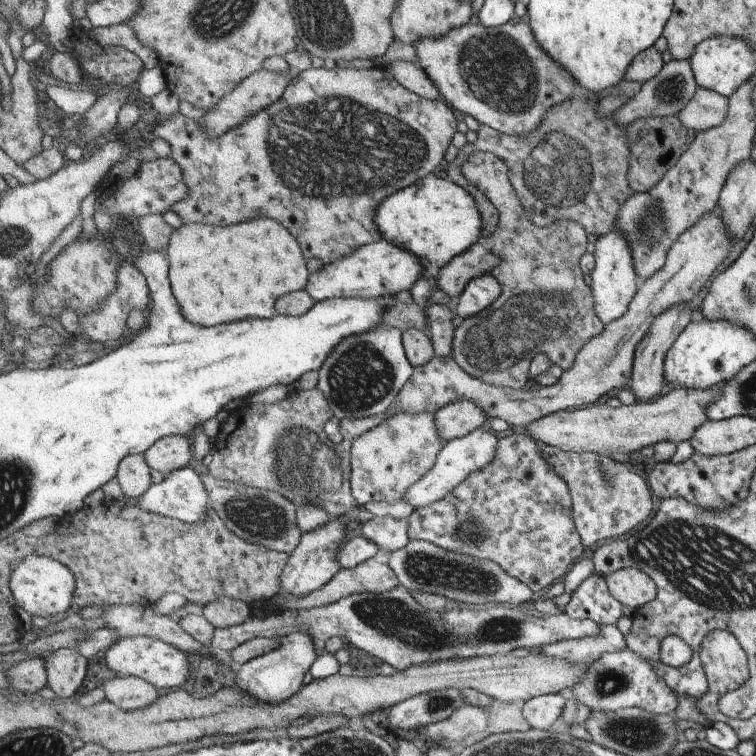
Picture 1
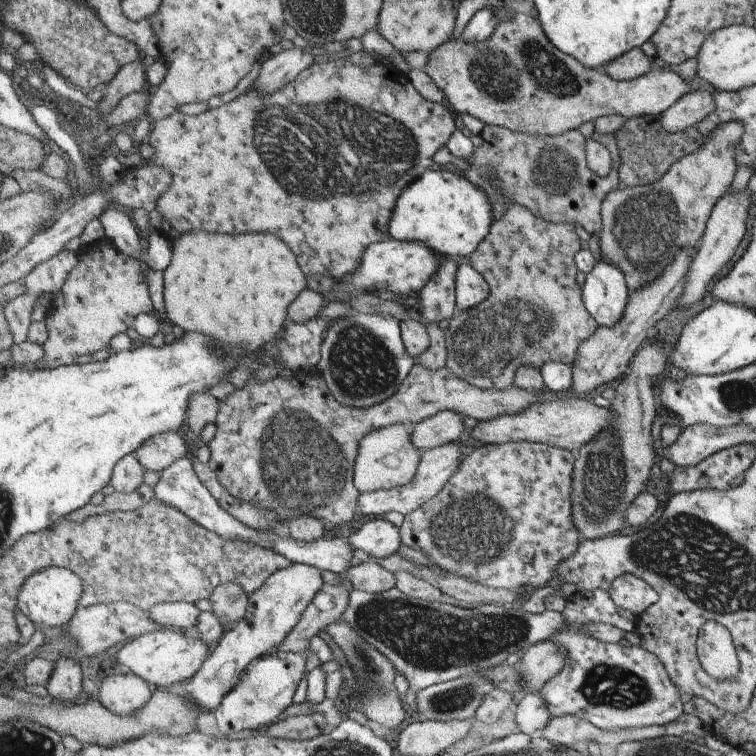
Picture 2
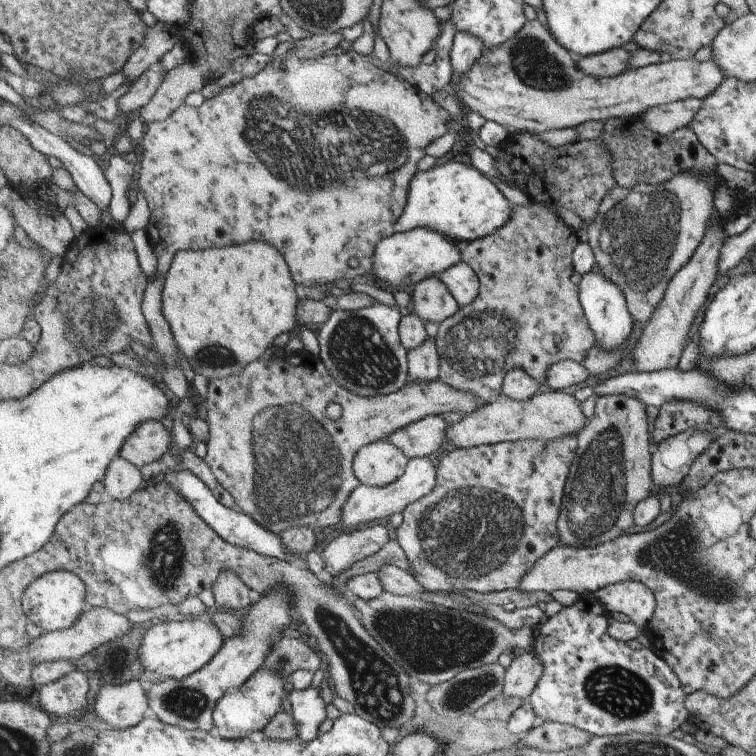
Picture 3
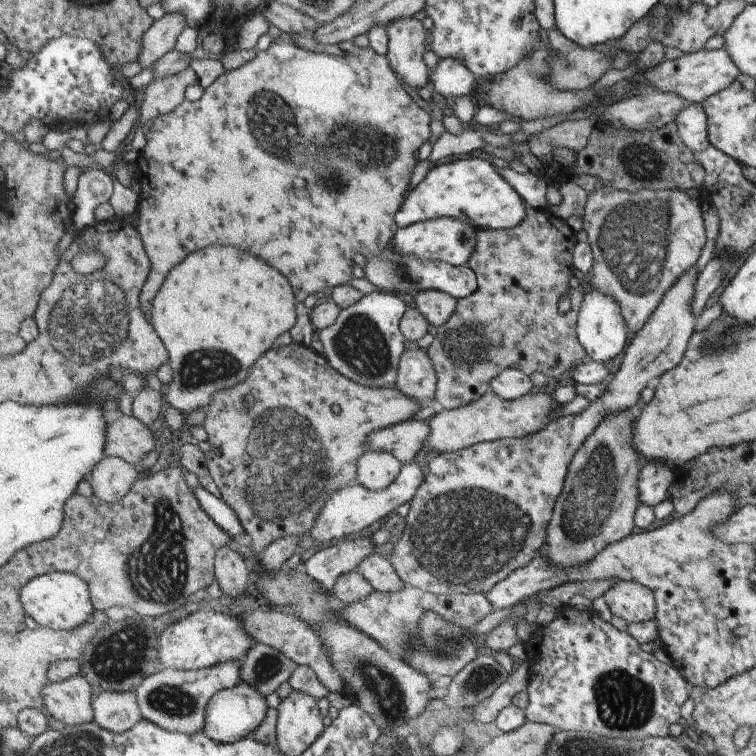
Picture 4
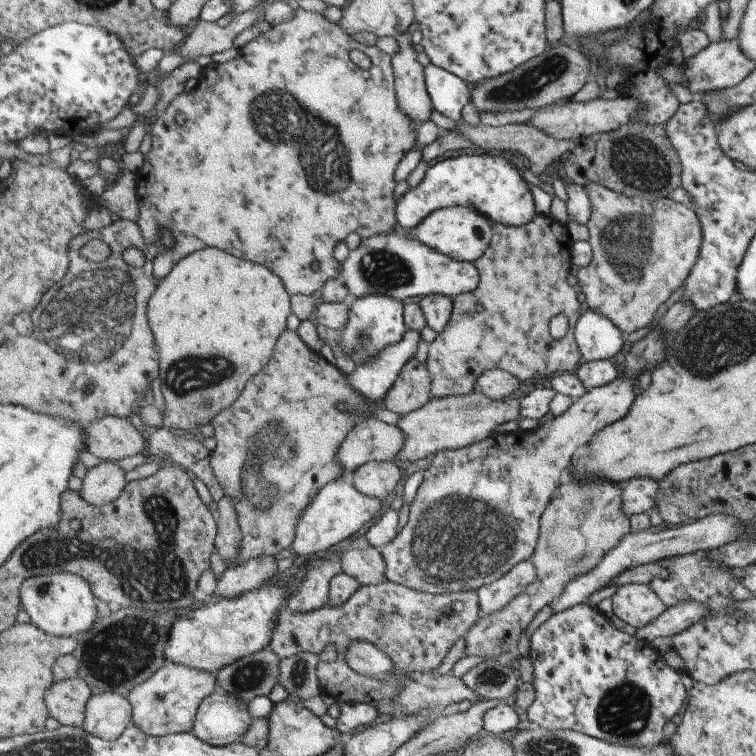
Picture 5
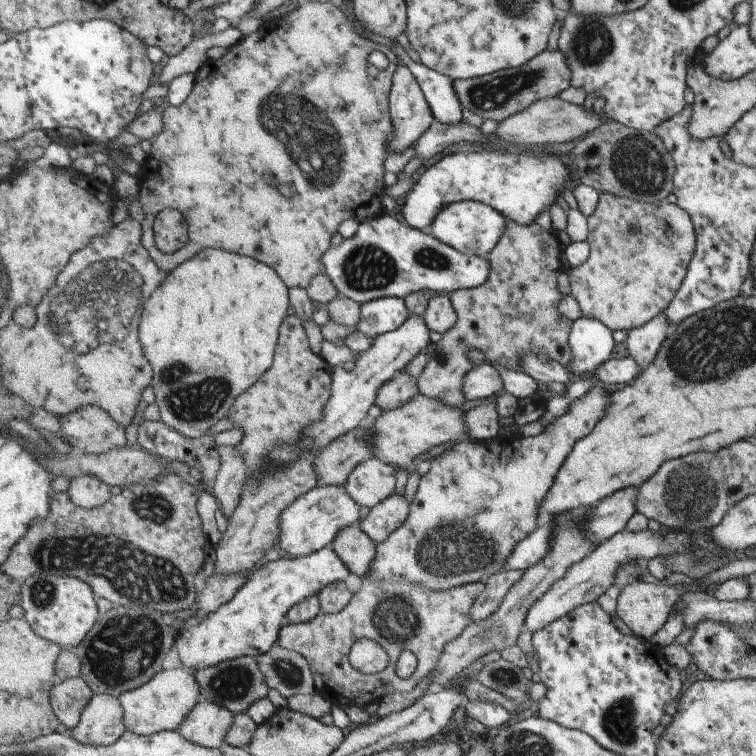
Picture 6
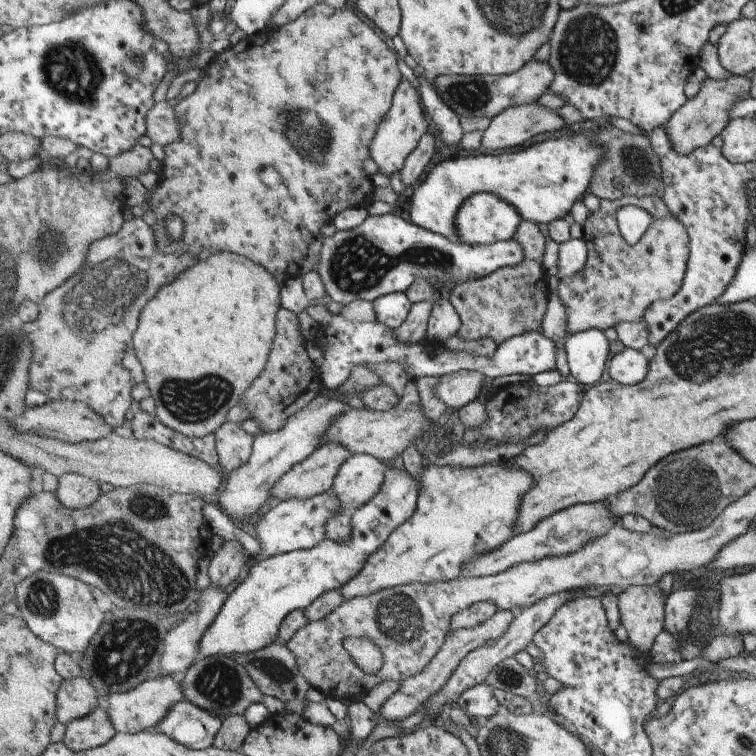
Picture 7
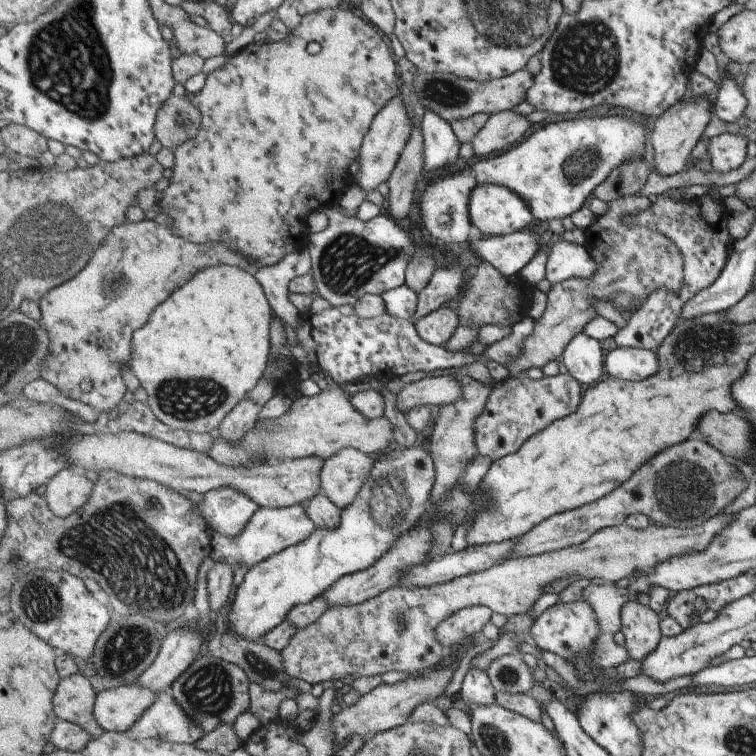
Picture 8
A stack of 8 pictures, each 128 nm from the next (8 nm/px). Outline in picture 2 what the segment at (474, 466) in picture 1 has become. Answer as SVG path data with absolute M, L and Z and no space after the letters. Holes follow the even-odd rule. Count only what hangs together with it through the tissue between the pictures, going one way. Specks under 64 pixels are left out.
M447 444L435 449L428 449L423 452L421 462L418 467L418 472L415 474L413 480L410 484L406 486L401 486L399 489L379 489L377 491L372 491L371 493L361 493L359 498L359 512L364 516L370 516L371 518L383 518L388 513L392 511L401 512L403 515L414 512L418 510L421 506L427 505L433 498L436 498L447 485L447 482L454 476L454 473L460 469L462 465L462 460L465 458L465 453L461 453L461 449L465 449L466 444Z

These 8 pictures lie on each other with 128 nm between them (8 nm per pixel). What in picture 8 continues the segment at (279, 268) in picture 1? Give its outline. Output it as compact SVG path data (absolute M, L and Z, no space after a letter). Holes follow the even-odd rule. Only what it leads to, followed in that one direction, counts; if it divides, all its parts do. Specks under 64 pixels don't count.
M228 265L201 270L187 285L171 294L141 329L133 334L131 368L148 393L156 418L171 430L211 433L259 384L270 364L271 304L253 272Z

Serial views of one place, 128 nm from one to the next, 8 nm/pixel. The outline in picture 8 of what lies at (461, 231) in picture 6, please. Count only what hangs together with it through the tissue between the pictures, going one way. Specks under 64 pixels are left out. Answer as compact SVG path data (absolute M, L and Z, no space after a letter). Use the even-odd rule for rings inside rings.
M480 185L470 201L470 222L473 232L483 236L500 236L517 233L529 228L535 220L528 203L517 192L504 185Z

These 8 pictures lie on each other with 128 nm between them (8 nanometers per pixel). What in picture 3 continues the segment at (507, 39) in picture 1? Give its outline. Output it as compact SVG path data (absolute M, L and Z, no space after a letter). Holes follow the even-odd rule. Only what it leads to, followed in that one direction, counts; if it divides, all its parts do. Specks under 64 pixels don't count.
M536 18L527 21L515 36L511 36L509 41L503 42L497 48L484 48L481 58L469 72L457 74L453 71L449 89L456 93L469 110L478 112L487 120L498 122L511 133L522 130L538 134L552 129L581 126L591 121L642 117L647 114L647 110L653 110L655 106L665 106L691 97L704 99L726 78L725 72L711 59L705 62L697 62L693 57L687 60L670 59L639 69L629 69L615 78L589 76L579 70L579 62L573 59L575 57L570 50L561 46L548 27L543 26Z

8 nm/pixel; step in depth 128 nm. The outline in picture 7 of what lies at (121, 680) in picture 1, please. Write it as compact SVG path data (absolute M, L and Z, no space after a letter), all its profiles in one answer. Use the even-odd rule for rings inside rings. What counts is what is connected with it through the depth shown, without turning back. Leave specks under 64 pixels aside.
M100 698L101 706L89 717L75 720L66 726L64 744L73 751L85 751L105 745L115 737L114 724L110 720L110 711L106 699Z

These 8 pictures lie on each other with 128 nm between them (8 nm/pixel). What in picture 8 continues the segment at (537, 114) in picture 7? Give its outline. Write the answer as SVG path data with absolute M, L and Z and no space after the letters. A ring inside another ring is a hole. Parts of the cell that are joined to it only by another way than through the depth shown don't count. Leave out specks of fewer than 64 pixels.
M511 110L502 111L490 116L487 125L472 141L477 156L489 156L495 152L502 153L515 142L519 142L529 130L529 120Z

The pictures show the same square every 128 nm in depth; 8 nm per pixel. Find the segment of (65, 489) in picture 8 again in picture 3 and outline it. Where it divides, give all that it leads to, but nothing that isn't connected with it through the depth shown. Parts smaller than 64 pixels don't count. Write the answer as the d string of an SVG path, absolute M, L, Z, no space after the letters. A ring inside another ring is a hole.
M119 455L111 462L102 483L105 490L104 498L128 499L144 488L146 482L139 467Z

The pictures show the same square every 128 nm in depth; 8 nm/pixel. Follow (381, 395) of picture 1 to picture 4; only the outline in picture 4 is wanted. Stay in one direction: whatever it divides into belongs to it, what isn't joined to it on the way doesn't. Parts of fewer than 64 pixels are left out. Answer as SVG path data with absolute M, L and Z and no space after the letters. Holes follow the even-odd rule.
M372 292L363 295L363 298L353 304L351 308L342 309L337 322L329 328L324 328L317 333L317 337L322 342L323 355L335 370L338 370L353 382L358 382L367 388L387 388L395 387L399 380L399 365L402 361L403 353L406 352L405 340L403 336L401 322L403 315L408 309L408 299L400 299L393 294L383 292Z

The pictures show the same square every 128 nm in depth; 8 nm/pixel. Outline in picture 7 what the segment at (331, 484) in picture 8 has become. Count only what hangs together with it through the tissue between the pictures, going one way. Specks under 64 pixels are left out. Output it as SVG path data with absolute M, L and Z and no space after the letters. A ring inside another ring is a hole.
M366 453L352 454L341 468L339 468L331 489L340 499L343 512L353 514L358 509L362 509L364 505L367 505L379 493L379 490L382 490L388 469L391 469L391 467L383 464L374 455Z

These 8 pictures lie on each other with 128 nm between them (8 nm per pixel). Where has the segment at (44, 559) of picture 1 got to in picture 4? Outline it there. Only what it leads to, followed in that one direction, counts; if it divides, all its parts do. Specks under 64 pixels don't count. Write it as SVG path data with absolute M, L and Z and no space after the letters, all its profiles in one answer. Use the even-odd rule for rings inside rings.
M55 572L30 580L22 588L21 602L26 614L37 624L55 630L75 630L91 621L94 616L94 602L91 602L90 583L72 572Z

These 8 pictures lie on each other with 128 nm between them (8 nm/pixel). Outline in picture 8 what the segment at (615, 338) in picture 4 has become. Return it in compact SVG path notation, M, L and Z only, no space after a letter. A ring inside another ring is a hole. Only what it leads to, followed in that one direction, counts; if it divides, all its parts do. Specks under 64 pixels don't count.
M580 333L566 347L561 363L579 383L595 385L606 370L601 347L597 339Z

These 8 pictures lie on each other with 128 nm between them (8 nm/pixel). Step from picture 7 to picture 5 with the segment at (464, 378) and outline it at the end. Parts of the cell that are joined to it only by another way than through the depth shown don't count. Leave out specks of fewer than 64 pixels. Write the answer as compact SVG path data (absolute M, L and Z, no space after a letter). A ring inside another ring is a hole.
M503 369L485 371L479 377L476 390L481 390L489 398L504 399L508 396L519 395L519 386L522 381Z

